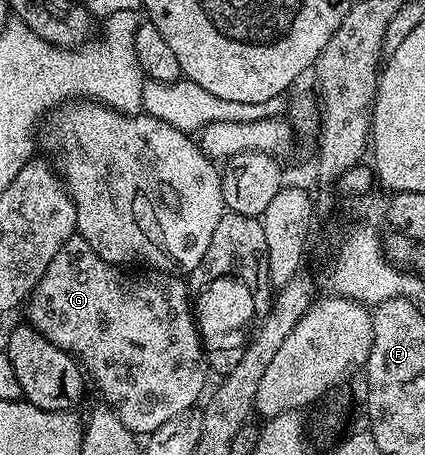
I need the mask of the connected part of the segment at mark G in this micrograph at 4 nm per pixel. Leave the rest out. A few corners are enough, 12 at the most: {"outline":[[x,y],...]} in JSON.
{"outline":[[78,233],[26,322],[136,436],[196,406],[208,356],[188,284]]}

